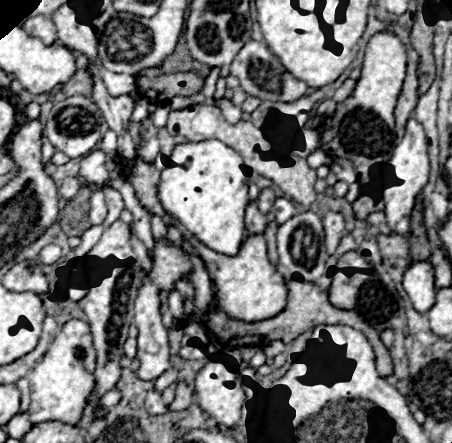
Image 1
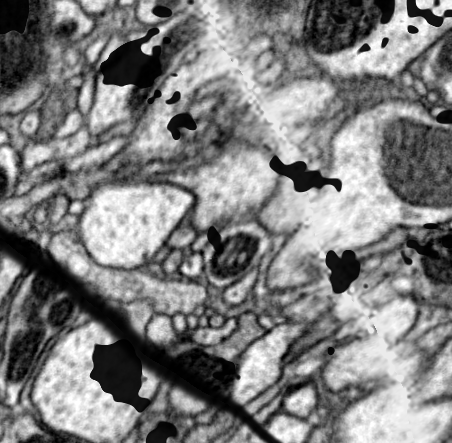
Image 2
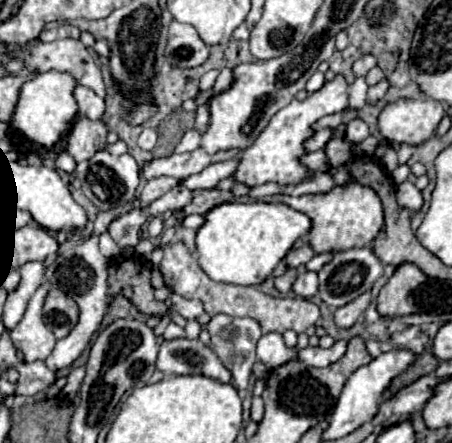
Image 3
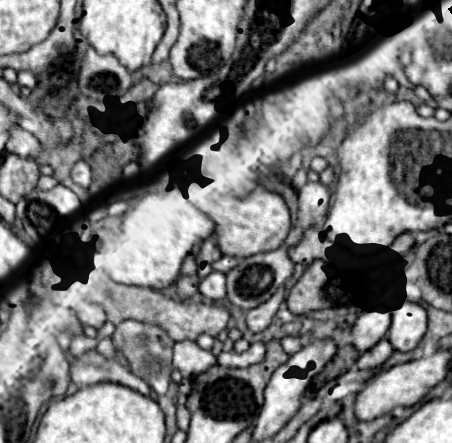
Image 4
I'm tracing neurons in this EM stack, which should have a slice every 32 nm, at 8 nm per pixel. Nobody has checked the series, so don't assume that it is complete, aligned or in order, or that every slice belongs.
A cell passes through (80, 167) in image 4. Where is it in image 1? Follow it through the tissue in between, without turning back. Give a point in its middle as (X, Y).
(69, 188)

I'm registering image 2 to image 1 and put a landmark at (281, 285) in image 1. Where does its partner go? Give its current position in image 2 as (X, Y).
(252, 202)

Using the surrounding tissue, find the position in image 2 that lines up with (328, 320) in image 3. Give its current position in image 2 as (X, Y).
(215, 301)

